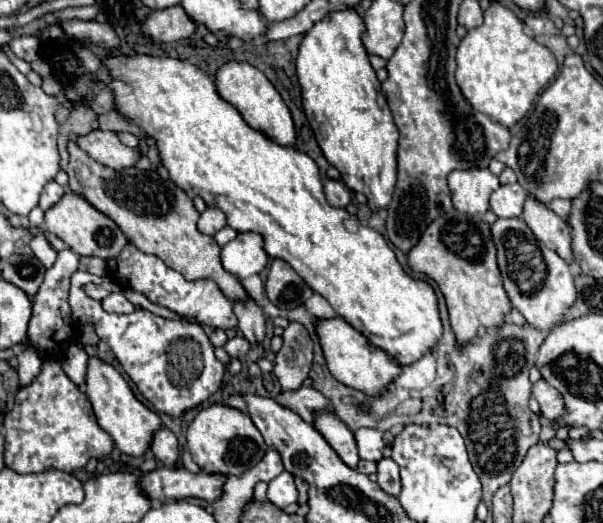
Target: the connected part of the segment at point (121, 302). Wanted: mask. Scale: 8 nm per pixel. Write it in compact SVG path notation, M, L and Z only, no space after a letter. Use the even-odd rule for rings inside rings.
M112 292L108 298L102 300L102 306L106 312L122 312L122 314L130 314L136 310L136 306L128 302L124 292Z

